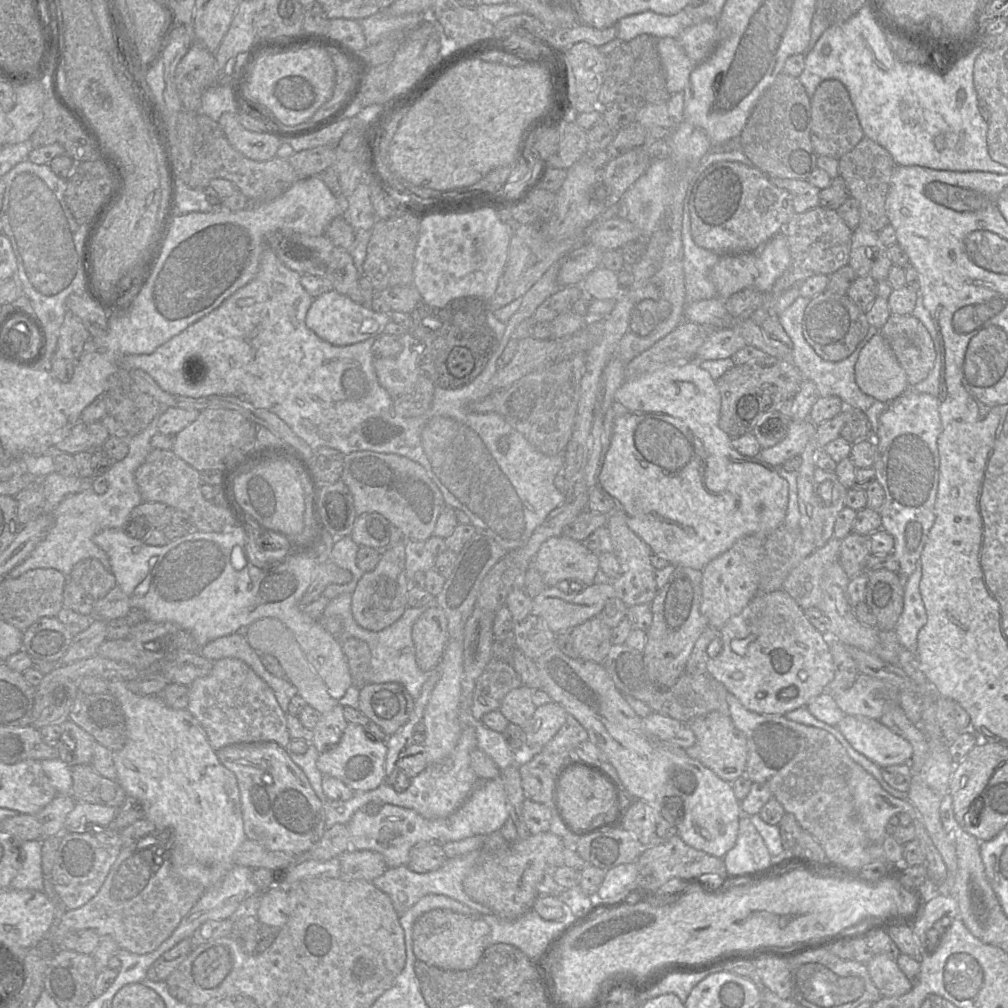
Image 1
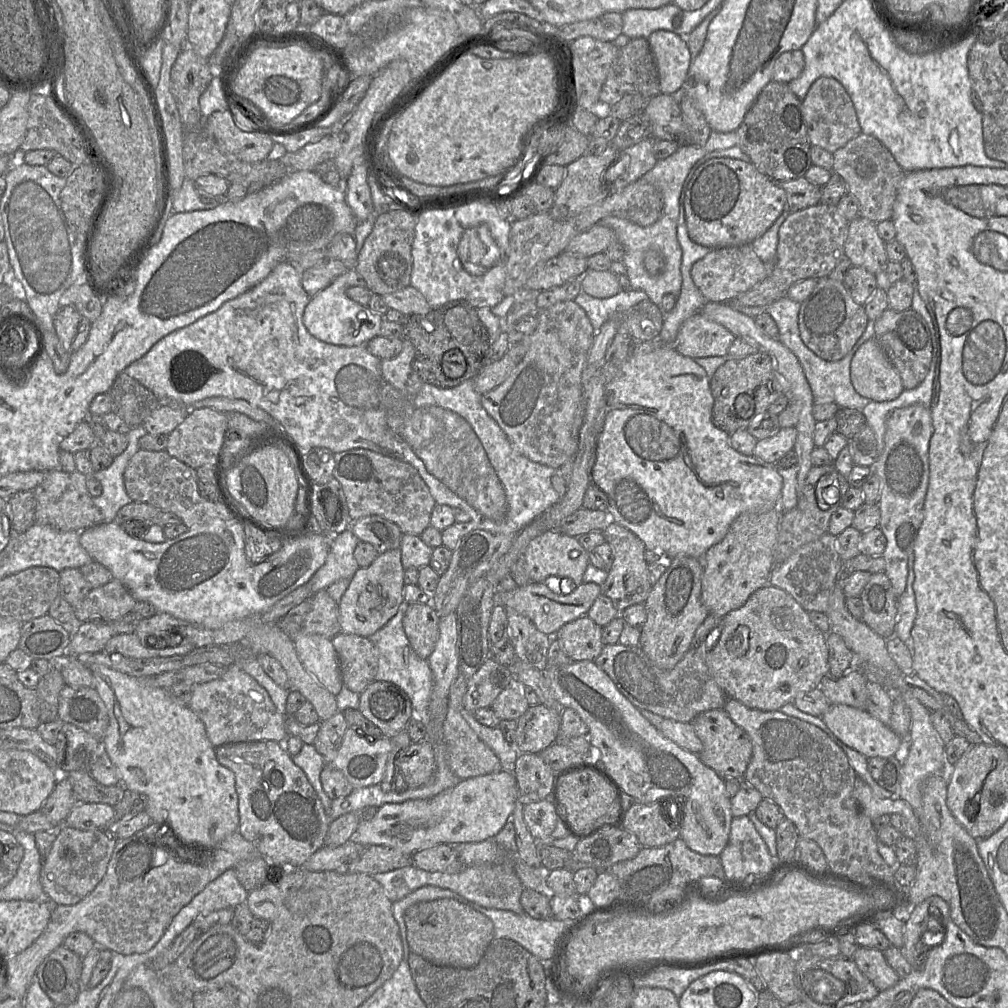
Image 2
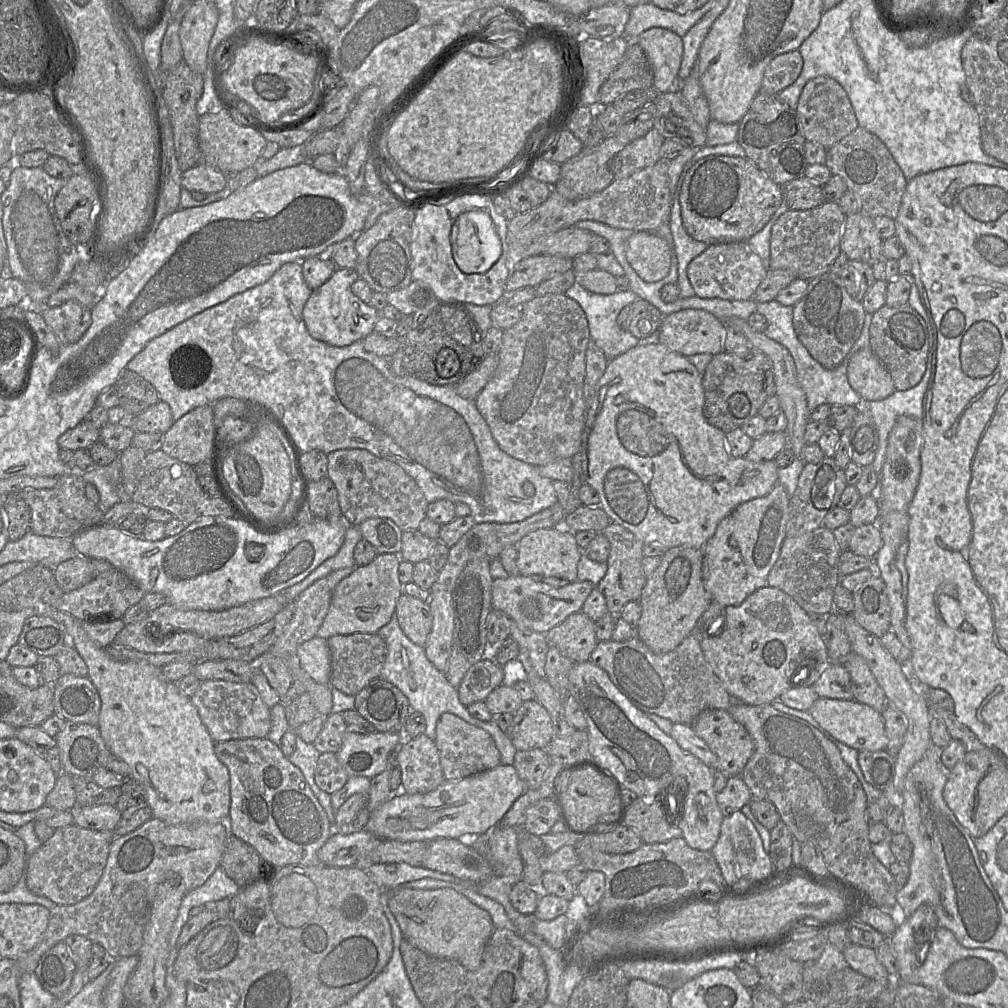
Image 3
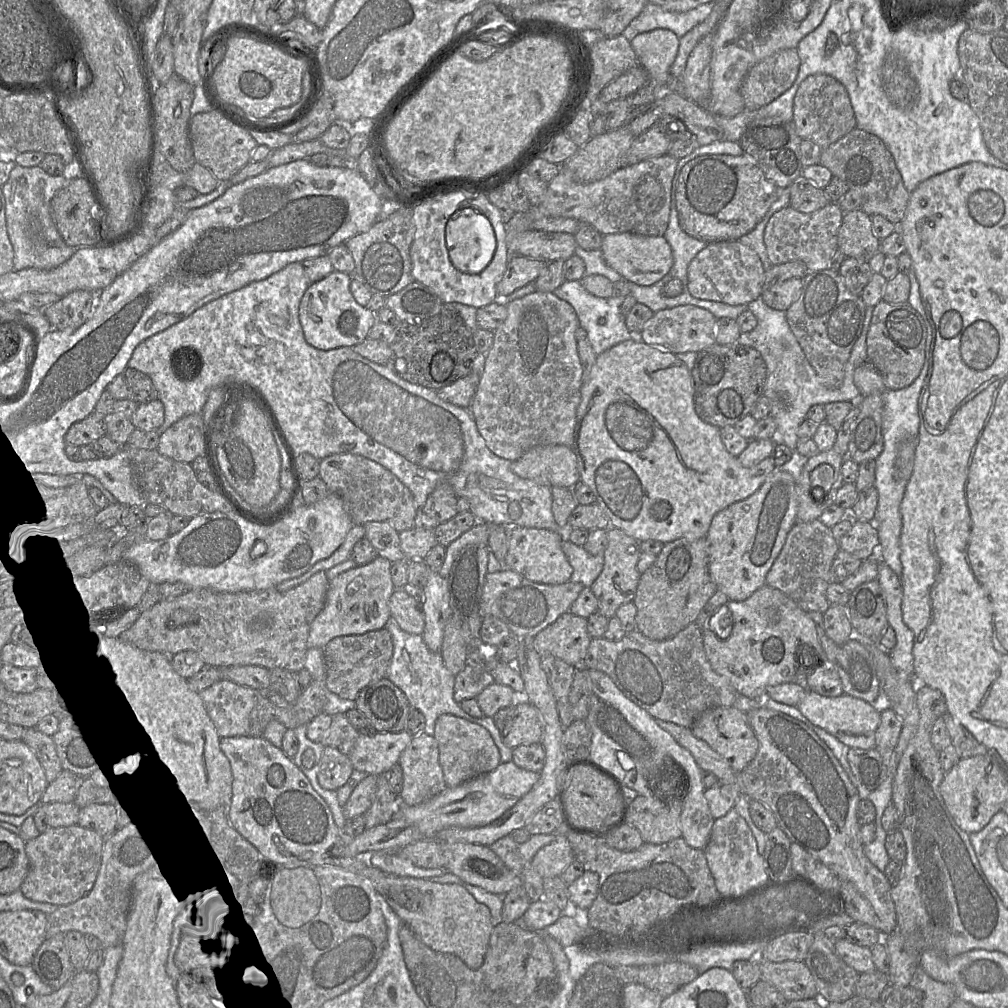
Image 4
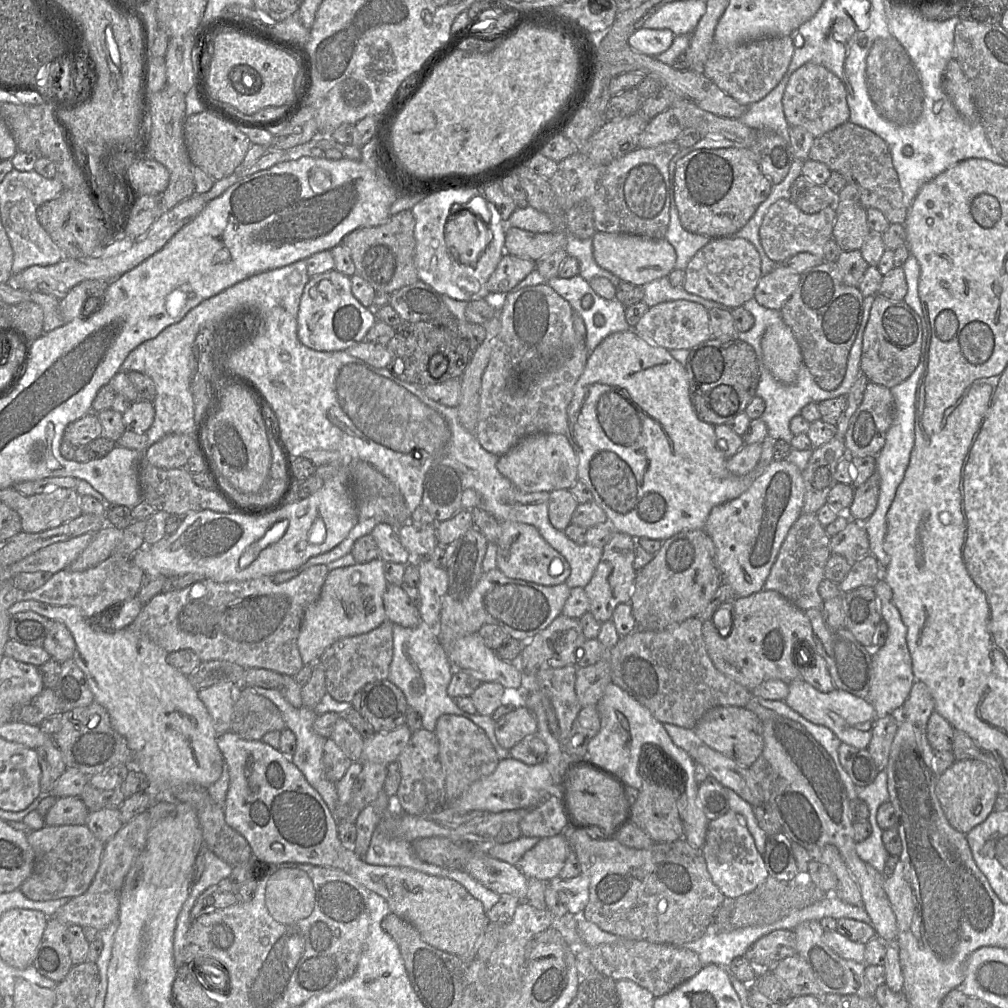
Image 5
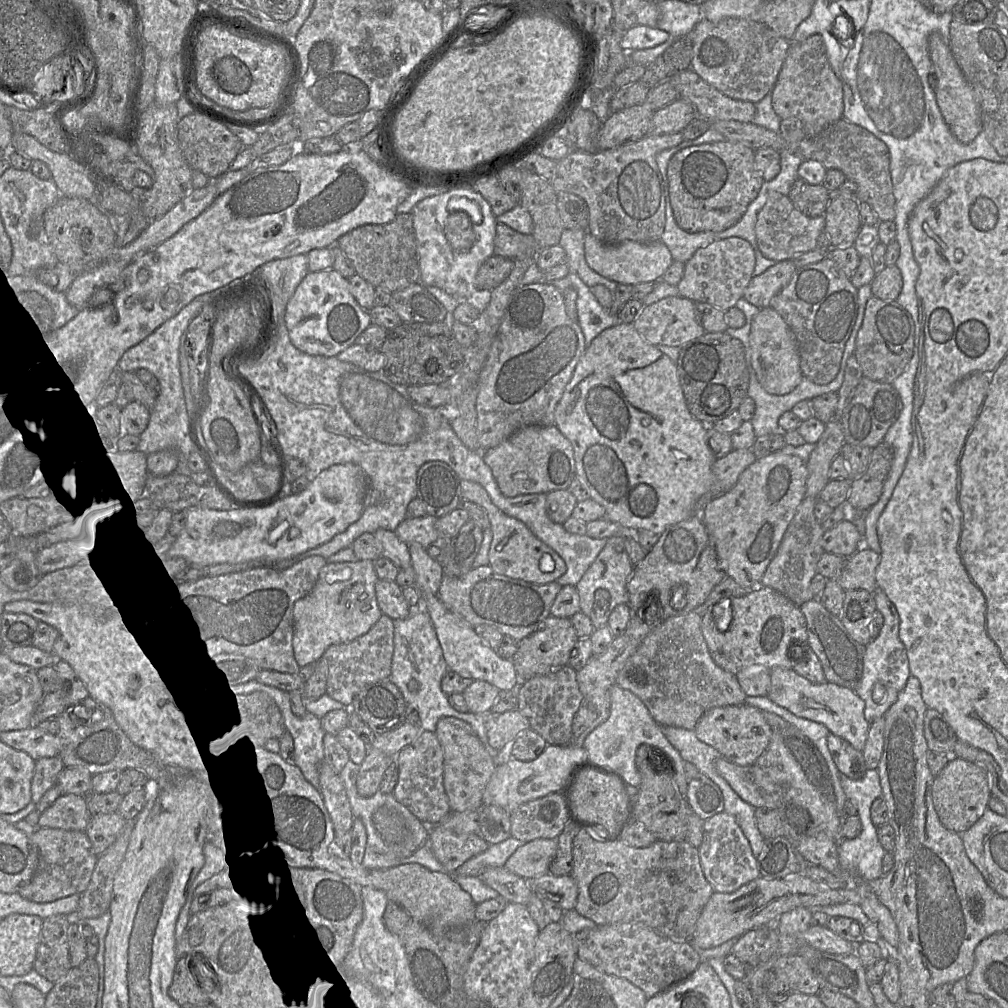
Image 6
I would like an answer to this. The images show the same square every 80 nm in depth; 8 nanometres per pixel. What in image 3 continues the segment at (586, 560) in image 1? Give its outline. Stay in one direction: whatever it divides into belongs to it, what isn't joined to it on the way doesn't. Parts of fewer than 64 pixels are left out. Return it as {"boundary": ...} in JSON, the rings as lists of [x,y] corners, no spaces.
{"boundary":[[[564,527],[542,528],[525,535],[516,545],[517,567],[520,574],[577,580],[578,562],[584,550],[578,545],[574,533]]]}

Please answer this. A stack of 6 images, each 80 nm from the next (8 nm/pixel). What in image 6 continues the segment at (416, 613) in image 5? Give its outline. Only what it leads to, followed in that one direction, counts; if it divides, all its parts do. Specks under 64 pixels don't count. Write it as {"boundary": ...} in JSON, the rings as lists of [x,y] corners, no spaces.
{"boundary":[[[381,580],[375,584],[378,606],[382,614],[392,620],[405,619],[410,614],[410,605],[406,601],[401,587],[395,581]]]}

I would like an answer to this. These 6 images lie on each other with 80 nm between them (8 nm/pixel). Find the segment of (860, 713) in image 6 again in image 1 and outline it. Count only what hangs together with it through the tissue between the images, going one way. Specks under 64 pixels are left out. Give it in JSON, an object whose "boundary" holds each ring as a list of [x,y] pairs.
{"boundary":[[[844,715],[836,727],[857,752],[880,768],[909,764],[912,759],[911,744],[877,719]]]}

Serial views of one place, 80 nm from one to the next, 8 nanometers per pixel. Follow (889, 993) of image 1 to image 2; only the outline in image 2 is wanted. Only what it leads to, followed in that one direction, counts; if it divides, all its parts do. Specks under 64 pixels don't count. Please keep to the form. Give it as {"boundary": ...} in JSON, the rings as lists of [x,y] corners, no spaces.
{"boundary":[[[859,947],[853,954],[852,960],[879,991],[894,986],[900,980],[899,975],[887,963],[880,950]]]}

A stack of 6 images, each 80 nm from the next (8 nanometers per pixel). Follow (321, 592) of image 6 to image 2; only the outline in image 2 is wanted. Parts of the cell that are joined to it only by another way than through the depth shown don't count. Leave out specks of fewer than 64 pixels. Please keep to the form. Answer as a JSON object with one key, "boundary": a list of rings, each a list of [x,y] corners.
{"boundary":[[[400,548],[379,554],[367,568],[359,568],[338,603],[341,633],[369,637],[396,615],[404,602],[404,568]]]}

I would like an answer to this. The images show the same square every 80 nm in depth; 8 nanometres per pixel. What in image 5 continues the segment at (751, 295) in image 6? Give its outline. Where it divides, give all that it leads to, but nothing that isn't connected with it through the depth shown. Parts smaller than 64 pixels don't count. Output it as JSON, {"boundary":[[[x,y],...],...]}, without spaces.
{"boundary":[[[776,266],[760,278],[754,299],[765,308],[780,311],[796,290],[799,280],[800,275],[795,271]]]}

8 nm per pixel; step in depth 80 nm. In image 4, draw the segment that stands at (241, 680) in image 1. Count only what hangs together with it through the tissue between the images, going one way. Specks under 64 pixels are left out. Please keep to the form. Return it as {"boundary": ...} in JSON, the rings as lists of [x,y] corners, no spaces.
{"boundary":[[[221,679],[198,692],[220,738],[249,736],[250,714],[259,690]]]}

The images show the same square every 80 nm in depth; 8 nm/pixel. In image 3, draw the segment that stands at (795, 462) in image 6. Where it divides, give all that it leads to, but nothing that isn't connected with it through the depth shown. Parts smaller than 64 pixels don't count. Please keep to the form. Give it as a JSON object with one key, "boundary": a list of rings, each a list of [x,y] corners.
{"boundary":[[[777,483],[767,495],[741,503],[718,523],[715,533],[703,547],[703,580],[711,601],[724,608],[737,606],[754,591],[767,585],[768,573],[777,561],[786,537],[789,501],[784,487]]]}

